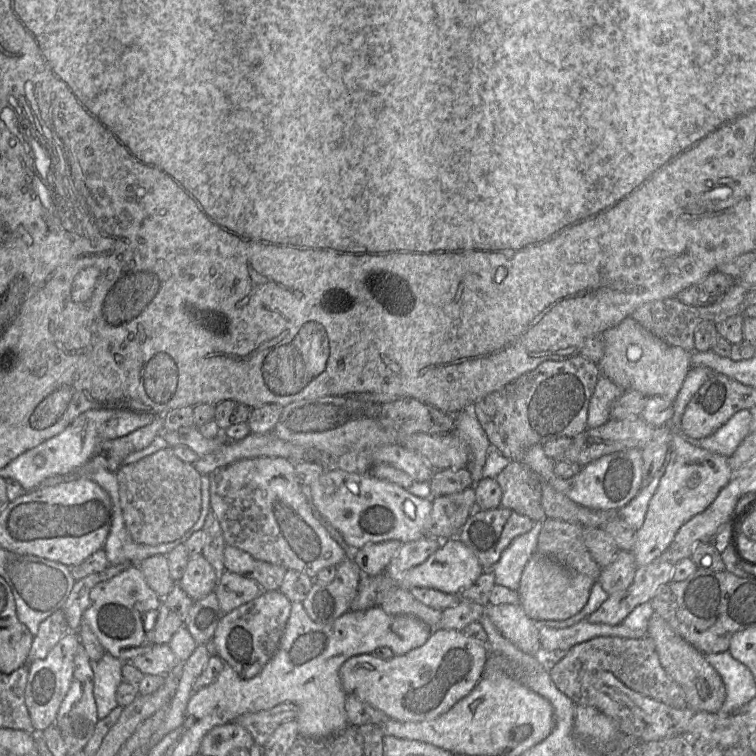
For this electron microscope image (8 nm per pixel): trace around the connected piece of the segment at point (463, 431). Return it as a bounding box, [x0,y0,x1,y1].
[456,407,492,484]

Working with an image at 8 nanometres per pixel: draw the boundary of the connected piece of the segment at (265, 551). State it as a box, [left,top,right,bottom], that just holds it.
[209,456,348,579]

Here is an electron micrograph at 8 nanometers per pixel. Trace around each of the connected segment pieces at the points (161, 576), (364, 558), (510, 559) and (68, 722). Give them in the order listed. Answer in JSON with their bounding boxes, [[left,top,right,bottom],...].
[[138,555,176,598],[351,540,402,576],[490,521,543,591],[55,643,98,755]]

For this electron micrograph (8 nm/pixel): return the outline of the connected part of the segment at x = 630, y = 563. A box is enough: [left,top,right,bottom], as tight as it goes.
[598,550,637,595]

